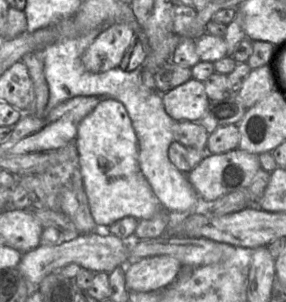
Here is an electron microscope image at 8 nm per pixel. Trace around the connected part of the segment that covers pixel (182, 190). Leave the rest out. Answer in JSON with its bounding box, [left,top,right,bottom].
[40,28,199,216]

